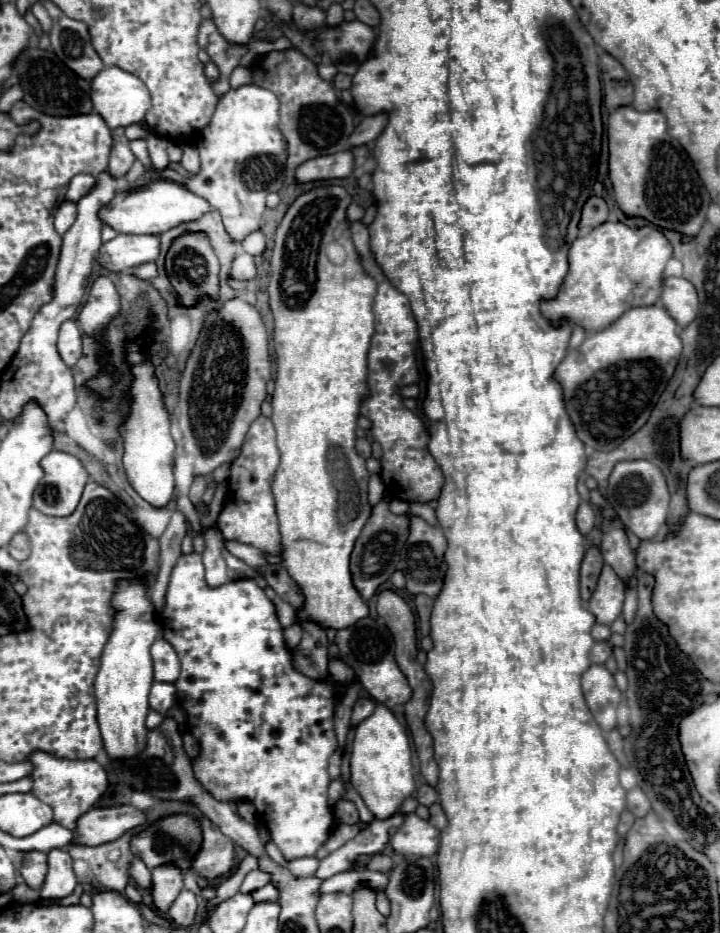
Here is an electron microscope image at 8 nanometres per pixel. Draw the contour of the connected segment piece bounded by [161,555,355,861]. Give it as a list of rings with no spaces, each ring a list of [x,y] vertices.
[[[181,555],[179,557],[179,561],[177,561],[173,573],[171,573],[171,581],[169,581],[169,589],[167,589],[167,605],[165,605],[165,611],[163,611],[161,627],[163,627],[163,639],[171,643],[171,647],[175,649],[175,653],[181,661],[181,675],[175,681],[177,699],[183,705],[183,709],[187,711],[189,733],[201,745],[199,757],[191,759],[191,765],[195,769],[195,779],[203,785],[203,789],[207,789],[219,801],[231,801],[231,803],[251,801],[255,805],[257,813],[259,813],[259,821],[269,829],[273,843],[281,849],[281,853],[287,861],[301,859],[301,857],[313,857],[317,853],[319,845],[323,845],[323,841],[327,841],[327,837],[331,835],[331,831],[335,827],[333,807],[327,801],[327,787],[329,787],[329,781],[331,781],[329,773],[327,773],[327,765],[329,765],[329,757],[337,749],[337,737],[335,737],[335,727],[333,727],[335,685],[353,683],[355,681],[355,671],[347,663],[343,663],[341,659],[329,657],[327,681],[311,681],[303,673],[297,673],[295,667],[293,667],[293,653],[285,645],[285,639],[283,639],[283,627],[279,625],[275,605],[265,595],[265,591],[253,579],[229,581],[229,583],[217,587],[217,589],[211,589],[205,583],[205,569],[203,569],[203,563],[201,563],[201,555]]]

